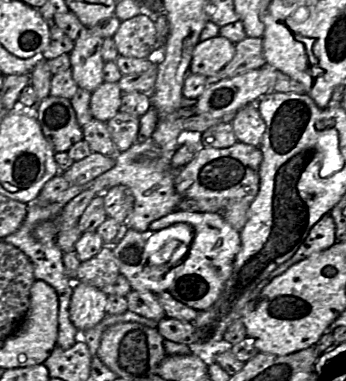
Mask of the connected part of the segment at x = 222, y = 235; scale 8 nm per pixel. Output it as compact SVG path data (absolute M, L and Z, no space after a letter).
M174 211L149 225L150 231L159 231L177 223L187 223L194 229L194 237L187 250L187 258L178 269L168 292L178 301L203 311L220 297L226 281L232 274L234 260L241 248L240 232L233 229L217 213Z

